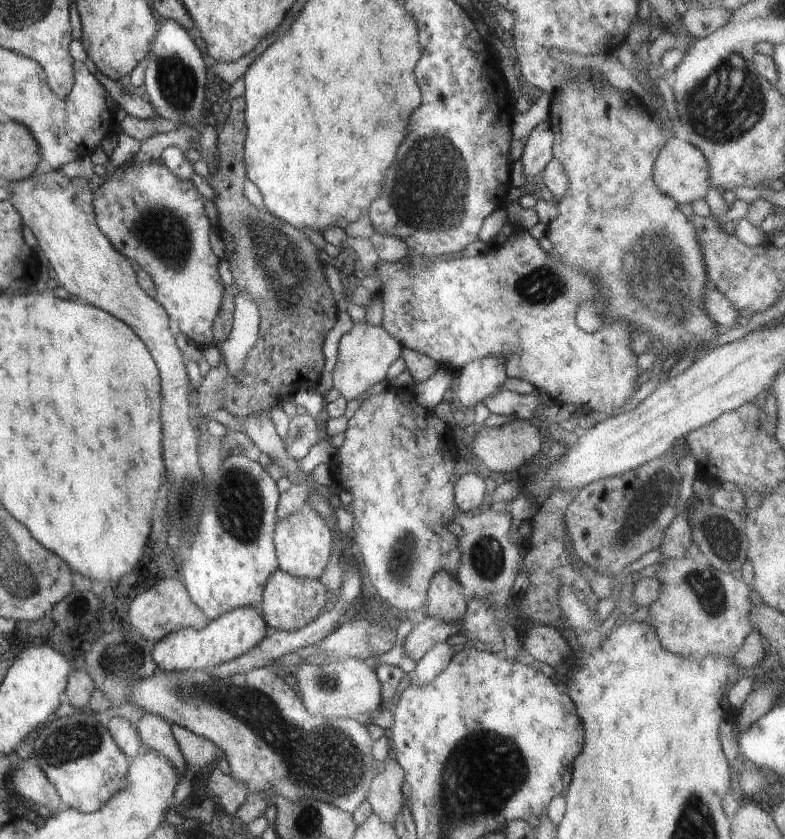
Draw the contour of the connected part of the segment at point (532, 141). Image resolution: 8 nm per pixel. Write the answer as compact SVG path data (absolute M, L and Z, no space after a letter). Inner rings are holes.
M548 120L541 122L526 139L521 161L528 179L538 179L553 159L554 133Z

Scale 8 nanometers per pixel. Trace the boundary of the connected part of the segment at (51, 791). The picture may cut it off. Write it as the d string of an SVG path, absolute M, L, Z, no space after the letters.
M24 756L14 772L14 777L9 777L8 781L13 782L16 792L24 796L24 799L46 806L52 814L59 810L62 799L34 757Z

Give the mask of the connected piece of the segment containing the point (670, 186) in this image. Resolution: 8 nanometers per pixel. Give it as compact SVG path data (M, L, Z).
M669 136L654 163L653 177L658 188L678 203L696 202L704 199L710 186L709 166L704 155L682 136Z

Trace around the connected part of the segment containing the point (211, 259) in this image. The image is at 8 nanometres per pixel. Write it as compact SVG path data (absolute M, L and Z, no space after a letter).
M159 158L147 163L132 160L120 166L109 179L95 192L95 211L100 230L116 250L137 262L138 268L152 277L157 288L157 301L168 311L174 327L198 343L213 342L229 373L238 377L259 335L259 308L256 308L254 326L248 322L244 326L234 324L228 340L215 342L212 325L220 310L226 286L218 272L219 258L210 247L209 220L204 211L203 196L191 180L180 182L164 164L160 164Z

